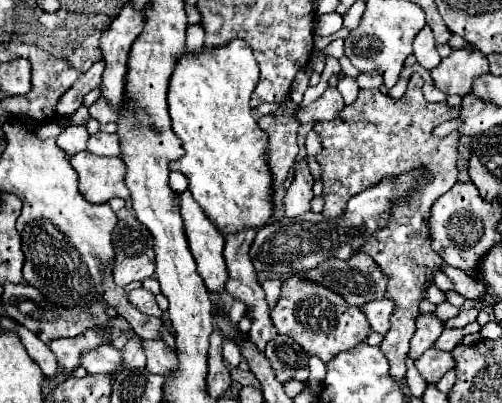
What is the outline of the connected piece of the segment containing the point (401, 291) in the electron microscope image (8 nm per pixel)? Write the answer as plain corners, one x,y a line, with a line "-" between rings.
412,74
408,90
404,94
404,98
400,100
392,100
388,94
382,94
380,90
360,90
358,98
354,104
346,106
334,120
330,122
318,122
314,124
314,130
322,136
322,152
316,156
320,170
322,170
322,184
324,184
324,216
342,216
342,208
346,208
346,200
350,196
356,196
358,192
364,192
366,188
380,184
382,180
388,178
396,178
400,174
406,174
410,170
416,168
424,168
426,178
416,184
414,192
406,198
406,200
394,200
394,208
390,210
390,224
386,224
386,228
380,228
378,232
374,232
374,236
370,240
366,240
366,244
362,244
362,248
358,252
370,254
374,258
374,262
380,266
380,270
384,272
384,276
388,276
388,288
386,288
386,298
396,302
396,308
390,316
390,330
384,336
380,348
386,354
388,362
390,362
390,374
394,380
402,380
406,374
406,356
408,356
408,344
412,334
416,332
416,318
420,314
418,306
424,300
424,292
426,288
432,284
432,274
440,272
444,268
444,260
432,250
430,246
430,228
428,228
428,220
430,220
430,208
432,204
444,194
448,192
454,184
456,184
456,158
458,158
458,140
460,136
444,136
444,138
436,138
432,134
432,128
436,128
438,124
458,118
458,106
448,106
446,102
428,102
422,94
422,86
424,80
420,74

